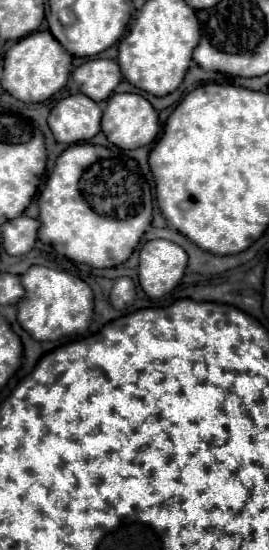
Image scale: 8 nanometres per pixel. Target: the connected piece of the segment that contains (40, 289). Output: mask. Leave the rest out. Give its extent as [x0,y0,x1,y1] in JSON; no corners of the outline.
[17,266,93,340]

